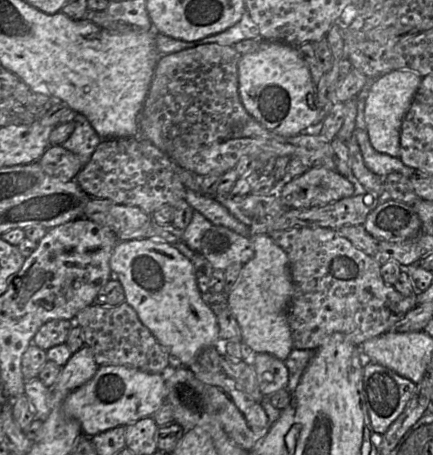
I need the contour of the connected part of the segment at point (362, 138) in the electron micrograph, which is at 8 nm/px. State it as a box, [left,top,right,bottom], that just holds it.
[355,128,416,178]

